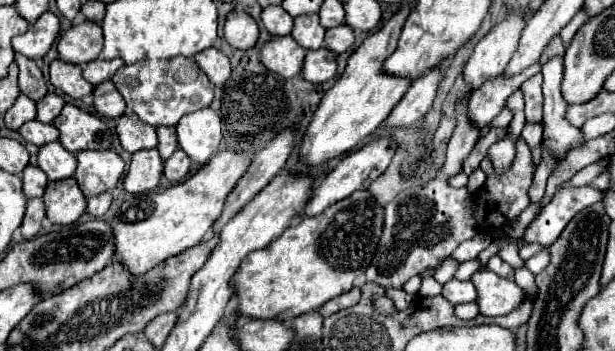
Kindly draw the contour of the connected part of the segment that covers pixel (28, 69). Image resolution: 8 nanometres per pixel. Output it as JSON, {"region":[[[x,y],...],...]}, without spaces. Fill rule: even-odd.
{"region":[[[16,54],[16,62],[18,62],[18,68],[20,68],[18,84],[20,84],[22,94],[26,94],[34,102],[40,102],[48,94],[42,70],[38,68],[38,64],[34,60],[30,60],[22,54]]]}

